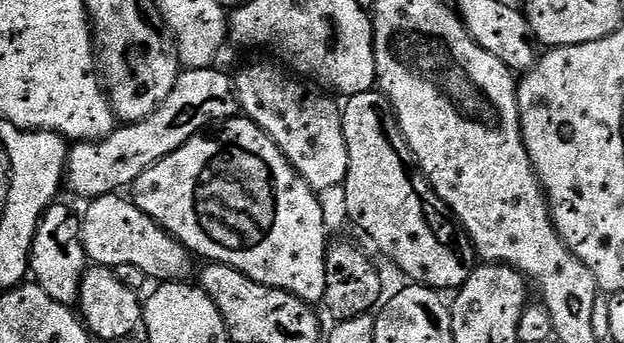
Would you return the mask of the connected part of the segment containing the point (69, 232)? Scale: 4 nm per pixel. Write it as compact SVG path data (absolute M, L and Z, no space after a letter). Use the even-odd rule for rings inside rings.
M60 203L52 204L39 222L35 233L35 241L31 245L29 273L34 284L41 286L49 299L57 299L57 303L74 306L79 299L79 288L83 282L83 274L89 268L87 253L83 249L81 221Z

